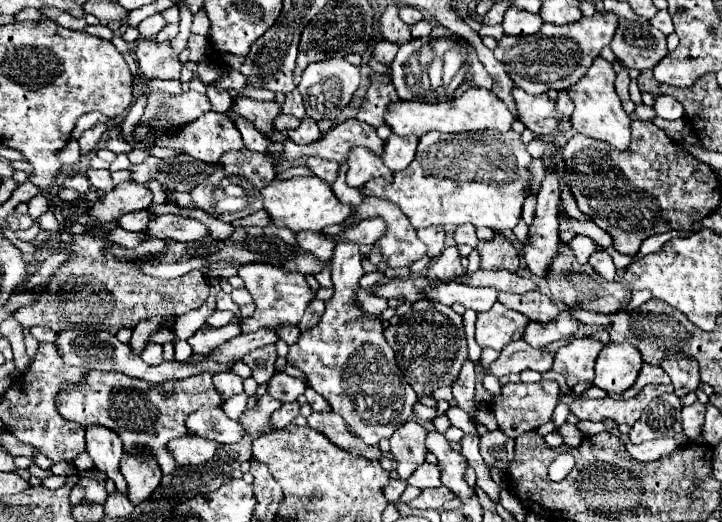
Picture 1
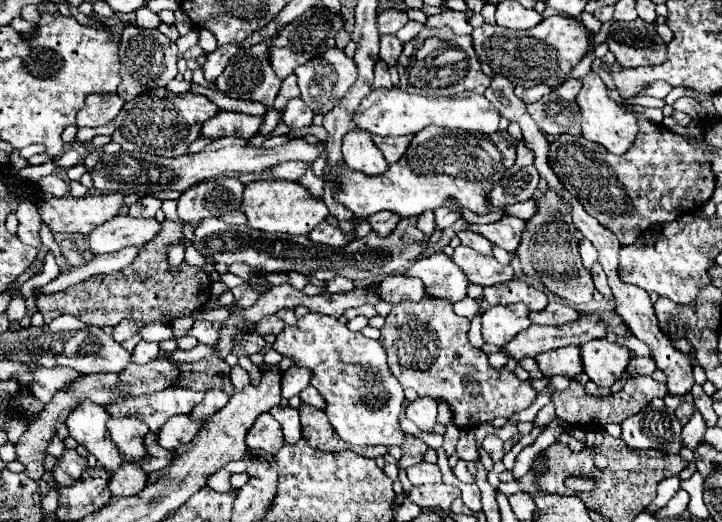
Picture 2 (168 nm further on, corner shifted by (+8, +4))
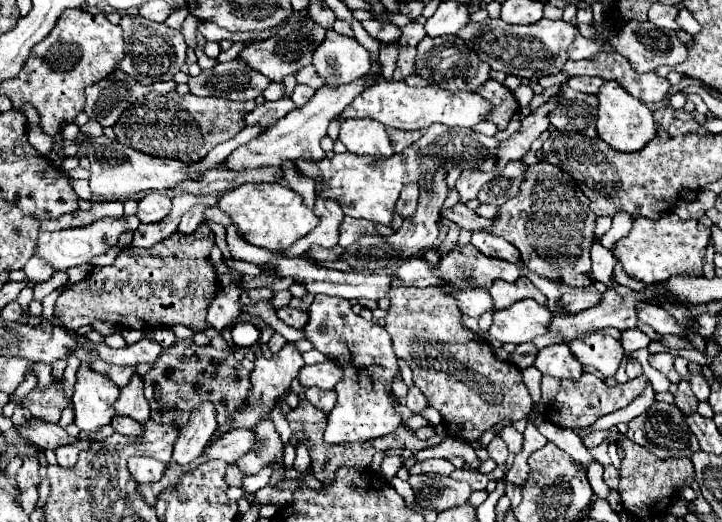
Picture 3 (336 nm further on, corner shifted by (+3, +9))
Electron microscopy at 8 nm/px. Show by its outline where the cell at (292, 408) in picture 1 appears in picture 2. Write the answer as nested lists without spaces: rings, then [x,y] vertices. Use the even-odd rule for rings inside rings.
[[[264,412],[256,418],[256,422],[250,428],[248,438],[246,438],[246,444],[250,450],[264,450],[270,454],[280,450],[282,442],[284,442],[282,426],[270,412]]]

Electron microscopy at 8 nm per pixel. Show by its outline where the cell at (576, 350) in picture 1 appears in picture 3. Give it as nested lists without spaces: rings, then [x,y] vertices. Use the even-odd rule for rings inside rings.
[[[567,343],[541,349],[535,359],[535,367],[543,375],[551,375],[555,379],[573,379],[575,381],[583,373],[581,363],[573,357]]]

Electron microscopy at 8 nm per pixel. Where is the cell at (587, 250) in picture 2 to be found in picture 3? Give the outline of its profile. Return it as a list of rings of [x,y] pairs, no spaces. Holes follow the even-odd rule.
[[[593,245],[591,247],[591,261],[593,261],[593,275],[599,283],[605,283],[607,287],[611,287],[613,283],[613,267],[617,263],[615,255],[605,249],[603,245]]]

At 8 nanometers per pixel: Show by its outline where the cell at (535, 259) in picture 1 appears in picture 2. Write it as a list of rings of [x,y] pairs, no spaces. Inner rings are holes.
[[[504,218],[500,222],[494,222],[494,224],[486,224],[486,226],[480,226],[480,224],[472,224],[470,230],[474,232],[480,232],[482,236],[486,236],[492,244],[508,250],[508,252],[516,252],[516,248],[520,246],[520,236],[524,234],[524,224],[528,220],[522,220],[522,218]]]

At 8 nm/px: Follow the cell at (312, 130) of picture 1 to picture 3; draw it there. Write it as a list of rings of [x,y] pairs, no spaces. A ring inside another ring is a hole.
[[[297,85],[293,95],[291,95],[291,99],[295,101],[297,107],[303,107],[313,97],[313,93],[315,93],[315,89],[311,89],[309,85]]]

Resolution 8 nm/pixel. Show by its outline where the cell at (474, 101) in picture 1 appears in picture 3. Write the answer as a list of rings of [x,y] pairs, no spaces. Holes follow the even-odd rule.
[[[381,79],[377,85],[365,89],[361,95],[357,95],[349,107],[341,113],[341,119],[347,117],[369,117],[385,127],[395,127],[395,129],[427,129],[433,123],[443,123],[447,127],[473,127],[481,121],[487,119],[491,111],[489,101],[479,97],[477,93],[469,91],[447,91],[437,85],[431,87],[409,87],[405,83],[397,81],[385,81]]]

